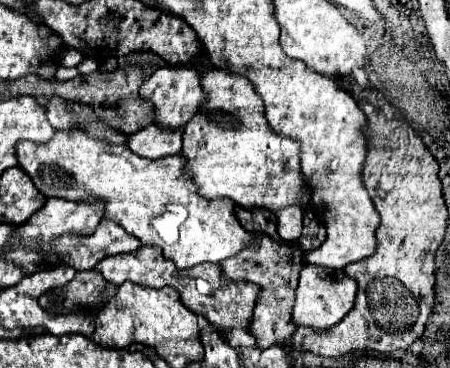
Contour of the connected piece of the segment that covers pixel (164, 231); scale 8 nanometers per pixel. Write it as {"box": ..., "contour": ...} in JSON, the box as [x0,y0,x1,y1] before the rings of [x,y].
{"box":[18,130,254,268],"contour":[[[56,130],[54,138],[46,144],[34,144],[34,142],[20,142],[18,144],[18,162],[20,168],[32,178],[34,186],[46,196],[46,198],[64,198],[72,202],[104,202],[104,218],[120,224],[126,232],[140,238],[144,244],[160,246],[164,256],[174,260],[180,268],[192,268],[202,262],[222,262],[226,258],[238,256],[240,250],[244,250],[248,244],[254,244],[254,236],[248,234],[236,214],[236,202],[230,200],[208,200],[198,194],[198,186],[190,182],[190,174],[186,174],[186,158],[184,154],[164,156],[158,160],[148,160],[136,156],[130,148],[108,144],[98,138],[90,138],[90,134],[82,130],[70,130],[62,132]]]}

